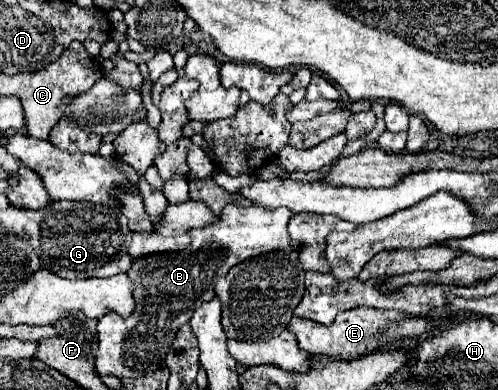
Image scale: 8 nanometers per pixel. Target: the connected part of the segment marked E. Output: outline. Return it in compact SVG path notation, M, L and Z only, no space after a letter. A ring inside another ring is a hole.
M354 308L348 312L342 312L336 316L336 320L334 320L334 324L330 324L330 328L316 324L314 320L298 318L298 316L294 316L288 324L288 330L296 336L300 350L308 352L310 356L330 356L336 360L356 358L360 354L366 354L366 352L372 352L378 348L386 348L388 342L394 342L398 338L420 336L420 334L428 332L430 328L432 328L432 324L424 318L412 318L398 310L376 310L376 308Z

